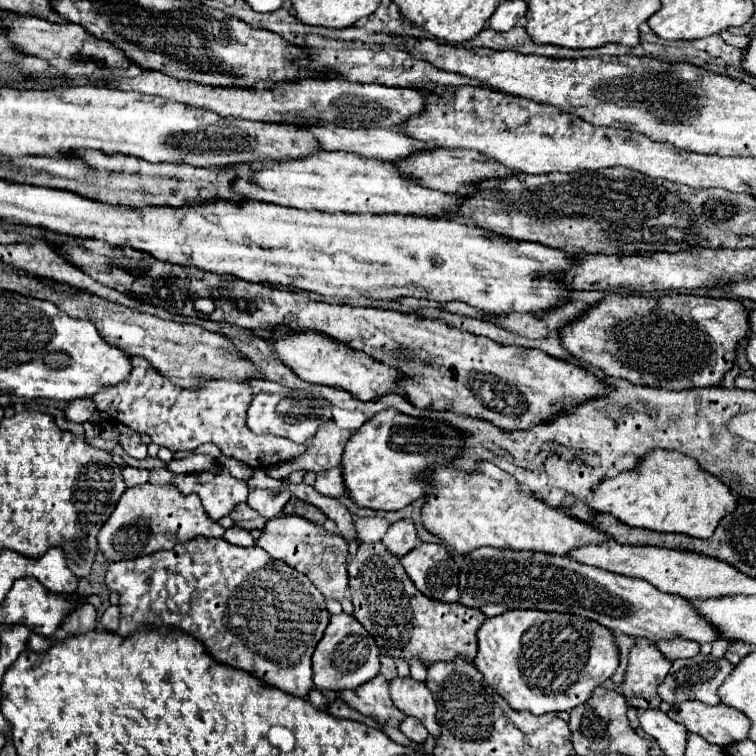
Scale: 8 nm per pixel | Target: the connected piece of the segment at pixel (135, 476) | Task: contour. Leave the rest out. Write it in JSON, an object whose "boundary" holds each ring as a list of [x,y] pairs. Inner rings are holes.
{"boundary":[[[125,467],[123,469],[123,479],[125,479],[127,487],[135,487],[135,485],[147,483],[147,477],[149,477],[147,469],[137,469],[137,467]]]}

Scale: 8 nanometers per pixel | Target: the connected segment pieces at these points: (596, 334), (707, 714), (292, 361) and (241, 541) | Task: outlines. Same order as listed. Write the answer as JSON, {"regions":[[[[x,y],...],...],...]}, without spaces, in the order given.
{"regions":[[[[609,295],[597,307],[589,309],[585,317],[569,323],[561,331],[565,349],[599,367],[609,377],[623,377],[635,385],[663,387],[663,389],[693,389],[719,385],[725,373],[735,365],[737,345],[751,337],[749,311],[737,299],[713,299],[697,295],[663,295],[663,297],[619,297]]],[[[683,701],[673,705],[667,715],[673,721],[683,723],[689,733],[697,733],[705,741],[721,747],[733,741],[743,741],[747,737],[747,715],[727,705],[707,707],[699,701]]],[[[279,329],[271,335],[271,347],[275,347],[277,357],[287,367],[291,367],[303,381],[317,383],[317,385],[343,387],[355,399],[361,399],[361,401],[373,401],[387,393],[397,391],[397,385],[403,379],[403,375],[395,367],[381,365],[379,361],[373,361],[371,357],[363,355],[361,351],[353,351],[351,347],[337,343],[335,339],[327,339],[325,335],[311,335],[311,331],[291,335],[291,333],[283,333],[283,329]]],[[[231,527],[225,531],[223,535],[225,541],[231,541],[233,545],[239,545],[239,547],[253,547],[255,545],[255,539],[251,537],[251,533],[239,529],[239,527]]]]}

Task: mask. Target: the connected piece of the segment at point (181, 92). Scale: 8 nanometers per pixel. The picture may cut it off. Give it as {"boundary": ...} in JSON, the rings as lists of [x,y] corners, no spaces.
{"boundary":[[[143,71],[133,79],[111,81],[109,87],[123,91],[137,91],[145,95],[159,95],[165,99],[175,99],[191,107],[207,107],[223,117],[243,117],[271,123],[335,123],[349,129],[355,127],[393,127],[407,119],[421,115],[425,111],[425,97],[415,89],[397,89],[383,85],[353,83],[337,77],[327,79],[303,79],[295,87],[261,87],[261,89],[241,89],[241,87],[207,87],[193,81],[179,81],[163,75],[161,71]]]}

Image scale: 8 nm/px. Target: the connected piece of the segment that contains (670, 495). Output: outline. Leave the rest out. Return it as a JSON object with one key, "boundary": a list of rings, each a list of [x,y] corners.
{"boundary":[[[651,451],[633,471],[605,479],[587,505],[595,513],[613,515],[629,527],[709,539],[719,521],[735,511],[735,497],[727,485],[705,473],[693,459],[675,451]]]}

